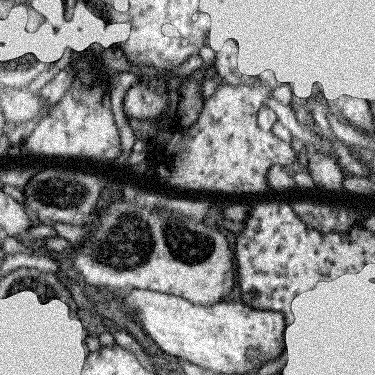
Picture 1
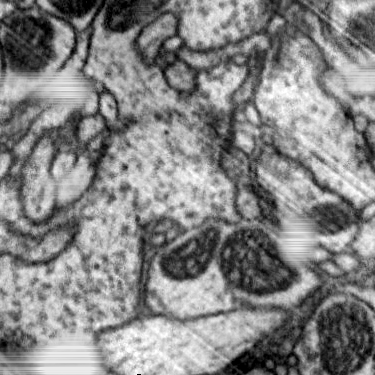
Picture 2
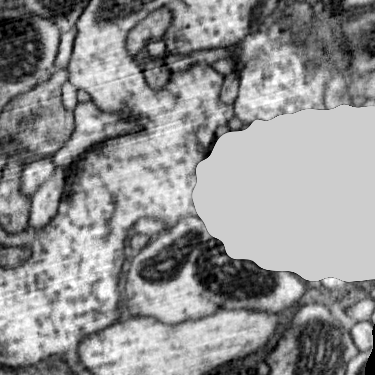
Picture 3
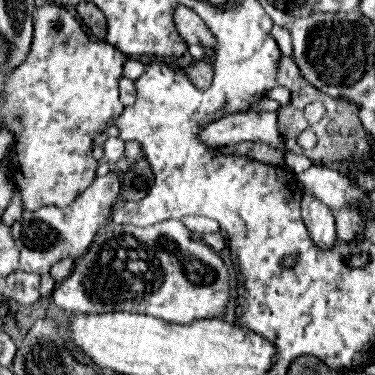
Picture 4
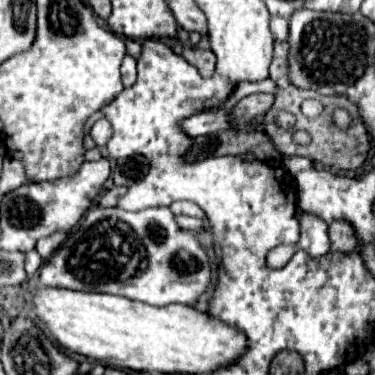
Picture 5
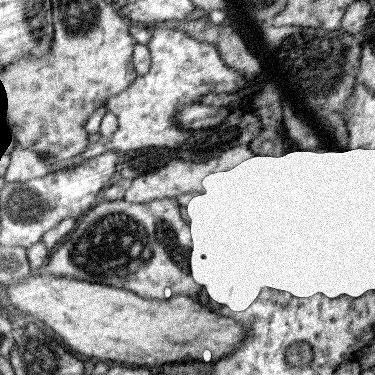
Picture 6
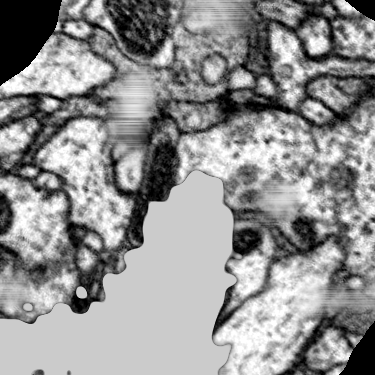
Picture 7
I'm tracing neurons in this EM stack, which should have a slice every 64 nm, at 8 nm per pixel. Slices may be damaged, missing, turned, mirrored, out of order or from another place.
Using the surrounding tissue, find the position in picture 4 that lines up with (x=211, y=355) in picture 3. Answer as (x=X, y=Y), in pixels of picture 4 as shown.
(x=153, y=362)

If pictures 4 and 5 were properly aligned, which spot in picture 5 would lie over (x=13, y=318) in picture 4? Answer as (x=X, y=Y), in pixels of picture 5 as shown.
(x=0, y=296)

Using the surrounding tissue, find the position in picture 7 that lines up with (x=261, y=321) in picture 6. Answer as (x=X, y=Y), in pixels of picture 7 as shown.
(x=341, y=208)

